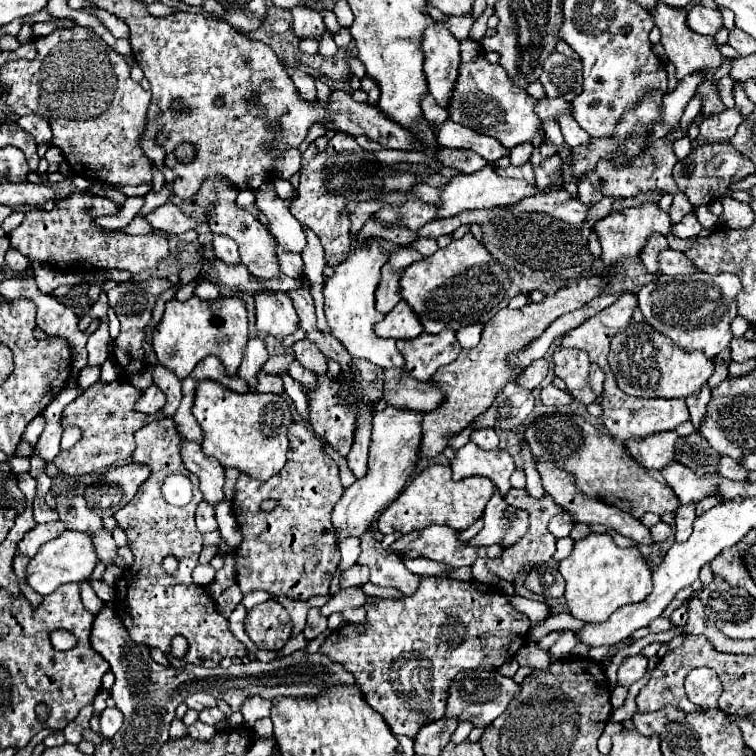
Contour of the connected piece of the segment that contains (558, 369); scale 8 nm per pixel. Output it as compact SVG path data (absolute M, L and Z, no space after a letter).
M557 347L553 353L553 363L555 375L565 381L569 393L577 401L589 405L597 399L597 393L589 385L589 359L585 351Z

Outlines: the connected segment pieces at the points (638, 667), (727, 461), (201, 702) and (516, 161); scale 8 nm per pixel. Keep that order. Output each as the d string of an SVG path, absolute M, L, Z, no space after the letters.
M643 655L627 657L617 671L617 685L623 685L623 687L633 685L645 675L645 669L647 669L647 659Z
M721 457L717 471L719 471L719 475L723 475L723 477L727 477L727 479L737 479L737 481L743 481L743 479L749 475L747 469L743 469L743 467L741 467L735 459L731 459L731 457Z
M193 693L187 697L185 703L189 709L195 709L195 711L201 711L207 707L217 707L217 699L213 695L207 695L207 693Z
M523 143L523 145L517 145L511 149L511 165L523 165L529 161L531 157L531 151L533 151L533 145L531 143Z

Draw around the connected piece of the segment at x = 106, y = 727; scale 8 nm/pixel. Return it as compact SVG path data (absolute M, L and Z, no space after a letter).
M113 707L113 709L105 709L105 711L101 713L101 717L99 717L101 735L107 737L107 739L111 739L111 737L119 731L121 723L123 723L123 713L121 713L117 707Z

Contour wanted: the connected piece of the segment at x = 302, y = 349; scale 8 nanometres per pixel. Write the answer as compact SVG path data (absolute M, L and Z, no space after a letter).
M301 339L293 345L295 351L295 359L309 371L323 375L327 373L327 359L323 357L323 353L315 347L315 343L311 343L309 339Z

